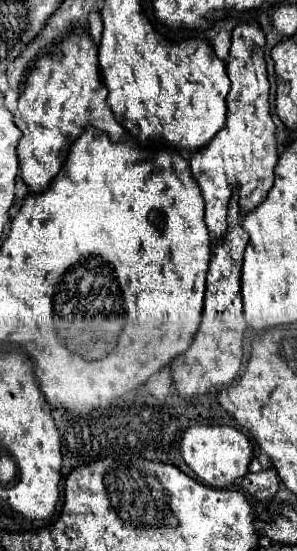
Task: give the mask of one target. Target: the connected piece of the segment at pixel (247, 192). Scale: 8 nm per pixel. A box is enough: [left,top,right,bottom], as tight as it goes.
[190,23,278,241]

